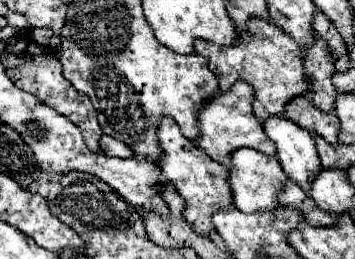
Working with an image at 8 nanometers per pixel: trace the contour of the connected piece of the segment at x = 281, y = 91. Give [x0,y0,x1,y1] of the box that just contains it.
[194,18,308,120]

